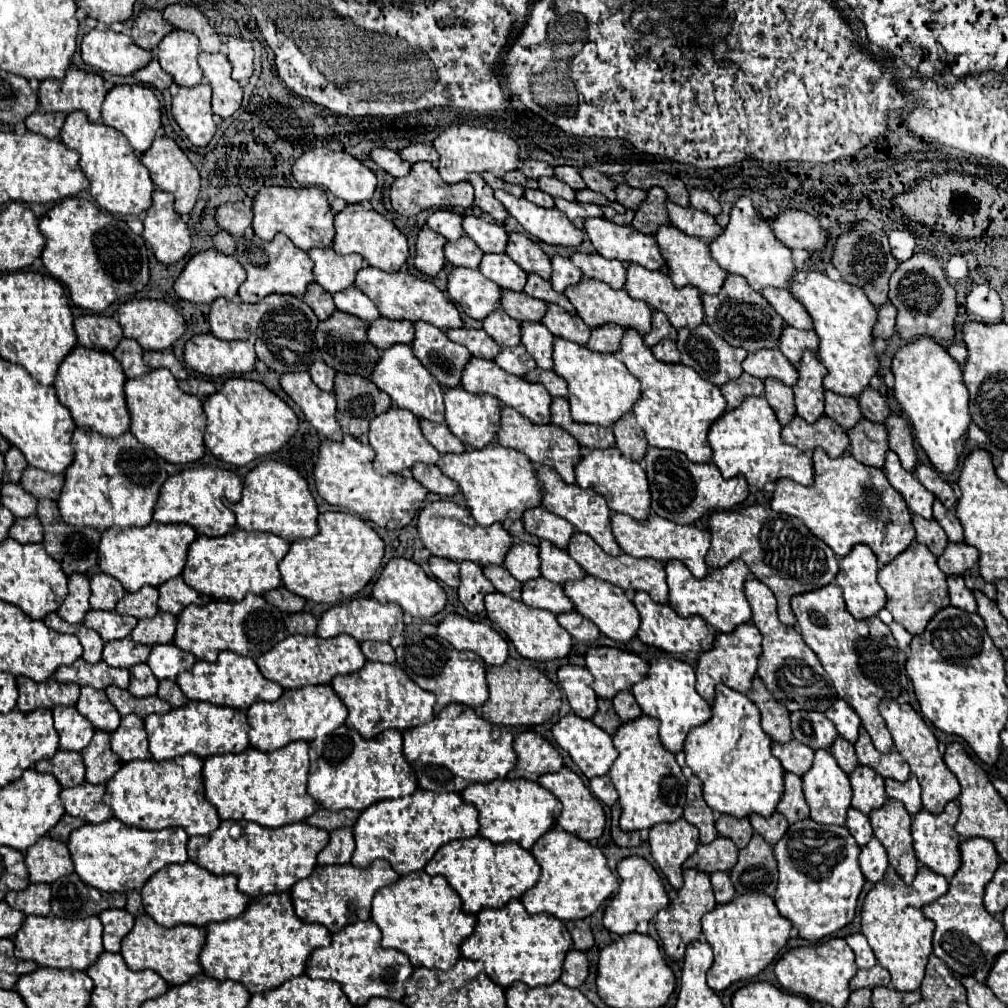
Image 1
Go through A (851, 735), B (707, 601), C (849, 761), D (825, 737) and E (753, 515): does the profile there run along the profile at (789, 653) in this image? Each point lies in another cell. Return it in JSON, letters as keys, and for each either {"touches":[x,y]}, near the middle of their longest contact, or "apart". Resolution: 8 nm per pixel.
{"A":{"touches":[830,705]},"B":{"touches":[747,598]},"C":"apart","D":{"touches":[808,711]},"E":{"touches":[776,601]}}

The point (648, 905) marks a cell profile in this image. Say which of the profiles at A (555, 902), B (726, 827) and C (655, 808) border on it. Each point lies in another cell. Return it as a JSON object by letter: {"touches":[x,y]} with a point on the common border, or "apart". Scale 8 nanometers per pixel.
{"A":{"touches":[616,891]},"B":"apart","C":"apart"}

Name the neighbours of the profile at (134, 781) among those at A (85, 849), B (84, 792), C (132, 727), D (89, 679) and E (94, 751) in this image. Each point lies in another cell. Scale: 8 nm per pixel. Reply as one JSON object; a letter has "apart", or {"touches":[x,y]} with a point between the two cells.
{"A":{"touches":[151,829]},"B":{"touches":[105,802]},"C":{"touches":[136,760]},"D":"apart","E":{"touches":[113,774]}}

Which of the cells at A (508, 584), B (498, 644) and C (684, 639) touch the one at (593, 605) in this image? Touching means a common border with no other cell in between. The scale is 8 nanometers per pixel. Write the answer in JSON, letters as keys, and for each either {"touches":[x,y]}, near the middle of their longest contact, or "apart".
{"A":"apart","B":"apart","C":{"touches":[638,614]}}

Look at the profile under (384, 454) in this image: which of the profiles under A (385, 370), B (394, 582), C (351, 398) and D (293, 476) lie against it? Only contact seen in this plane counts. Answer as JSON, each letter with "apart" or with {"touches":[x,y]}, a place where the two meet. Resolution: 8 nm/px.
{"A":{"touches":[407,410]},"B":"apart","C":{"touches":[375,416]},"D":"apart"}

